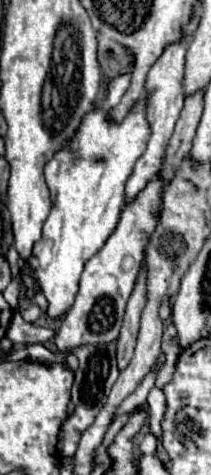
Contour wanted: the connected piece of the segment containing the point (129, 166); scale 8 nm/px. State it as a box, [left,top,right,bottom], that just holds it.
[29,74,149,318]

